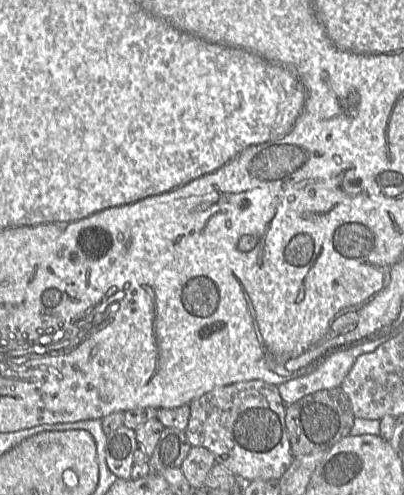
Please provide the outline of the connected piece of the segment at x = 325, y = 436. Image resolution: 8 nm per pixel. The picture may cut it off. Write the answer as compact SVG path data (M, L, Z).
M340 386L319 390L286 405L285 424L293 457L329 450L342 438L350 435L354 420L351 402Z

